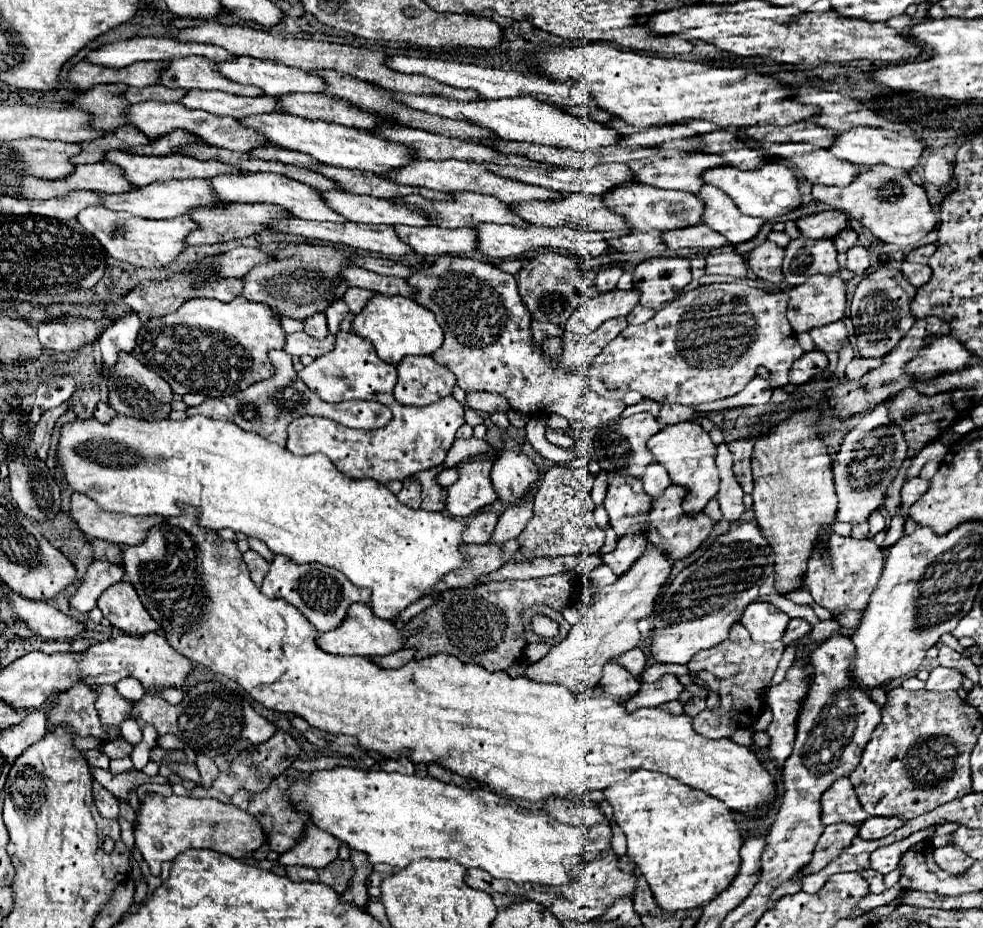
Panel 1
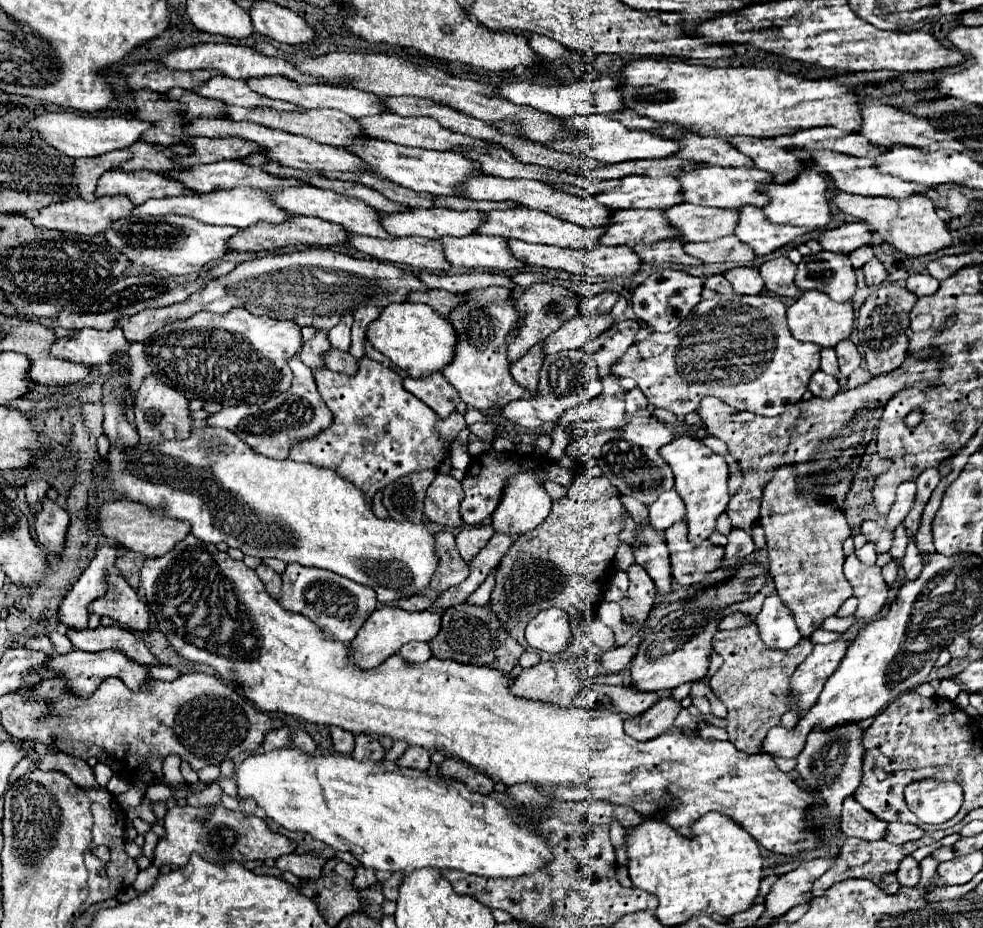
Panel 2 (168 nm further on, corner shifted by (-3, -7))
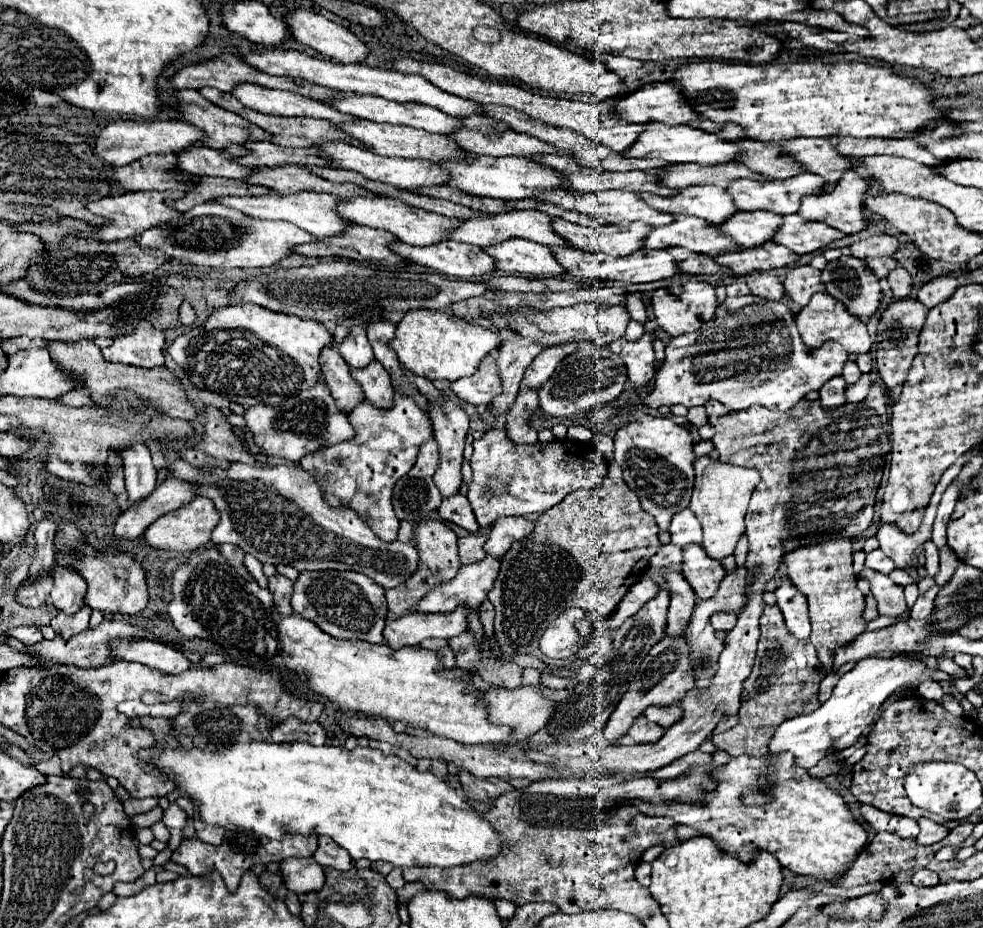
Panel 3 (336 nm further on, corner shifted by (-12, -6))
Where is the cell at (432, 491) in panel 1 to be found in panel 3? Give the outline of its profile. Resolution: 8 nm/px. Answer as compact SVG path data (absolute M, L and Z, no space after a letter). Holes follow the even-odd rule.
M461 493L449 497L449 501L443 501L441 503L439 517L443 521L449 521L449 523L455 523L455 525L463 527L469 533L477 533L479 531L479 525L475 521L475 515L471 511L471 505L469 505L467 497L461 495Z

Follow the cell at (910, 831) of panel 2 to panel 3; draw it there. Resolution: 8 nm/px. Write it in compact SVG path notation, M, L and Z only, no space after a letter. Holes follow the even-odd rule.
M925 817L919 819L919 827L921 827L921 833L919 833L917 841L921 845L933 845L933 843L945 839L949 835L949 831L951 831L949 827L941 825L941 823L935 823L931 819L925 819Z

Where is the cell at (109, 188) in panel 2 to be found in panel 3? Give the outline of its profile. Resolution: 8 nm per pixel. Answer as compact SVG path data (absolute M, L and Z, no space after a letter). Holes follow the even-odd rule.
M199 177L197 187L191 189L185 197L181 197L179 211L185 213L199 203L219 199L219 197L255 197L255 195L265 195L265 193L275 193L275 191L271 191L263 185L251 185L251 183L239 181L239 179Z

